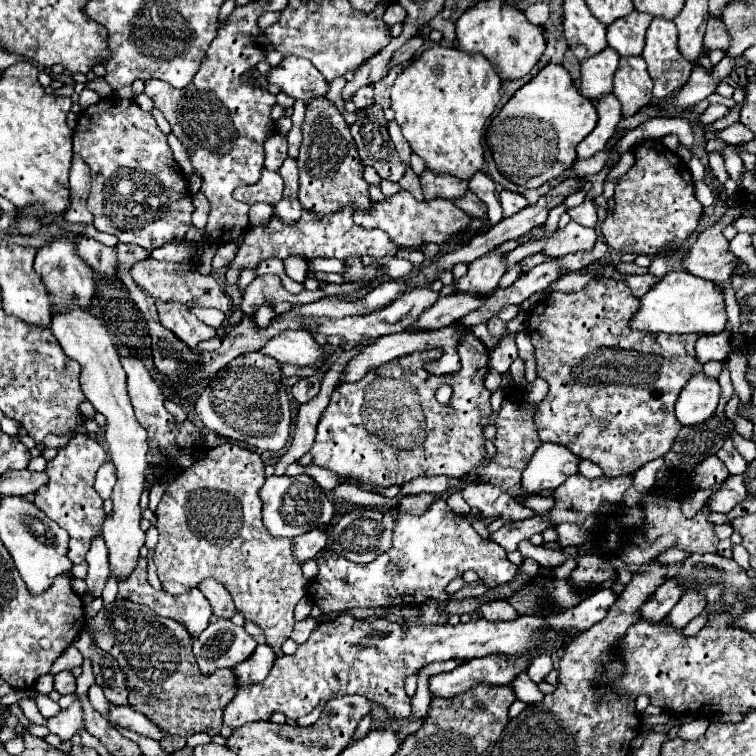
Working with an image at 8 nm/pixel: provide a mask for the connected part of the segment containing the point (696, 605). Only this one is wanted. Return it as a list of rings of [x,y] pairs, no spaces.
[[[689,592],[685,594],[677,604],[675,608],[669,612],[665,624],[677,628],[677,630],[683,630],[695,616],[699,616],[699,612],[703,610],[703,598],[701,596],[695,596],[695,592]]]

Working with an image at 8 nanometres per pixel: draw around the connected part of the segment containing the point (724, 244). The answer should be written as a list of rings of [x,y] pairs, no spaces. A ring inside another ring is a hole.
[[[729,208],[729,210],[723,214],[723,218],[719,220],[719,224],[707,228],[707,230],[697,238],[697,242],[695,242],[695,244],[685,252],[685,256],[683,256],[683,268],[685,268],[689,274],[695,274],[695,276],[699,276],[699,278],[707,278],[707,280],[711,280],[711,282],[723,286],[725,308],[727,308],[727,316],[729,316],[729,328],[737,332],[737,330],[739,330],[737,326],[739,326],[739,312],[741,312],[741,310],[739,310],[739,304],[737,304],[737,300],[735,300],[735,296],[733,296],[733,288],[731,288],[731,272],[733,272],[733,268],[735,268],[737,258],[735,258],[733,252],[729,250],[729,242],[727,242],[725,236],[723,236],[723,228],[729,226],[731,218],[735,218],[735,216],[741,216],[741,210],[739,210],[739,208]]]

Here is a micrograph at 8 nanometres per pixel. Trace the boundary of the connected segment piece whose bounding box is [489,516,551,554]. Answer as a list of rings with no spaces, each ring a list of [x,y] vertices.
[[[533,516],[533,518],[527,518],[523,522],[501,526],[497,532],[493,532],[489,536],[489,540],[503,546],[503,550],[509,554],[509,552],[517,550],[521,540],[527,540],[531,534],[543,532],[545,528],[551,528],[551,520],[547,516]]]

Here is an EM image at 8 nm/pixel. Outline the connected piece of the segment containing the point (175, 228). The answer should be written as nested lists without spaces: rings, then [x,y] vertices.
[[[109,96],[81,110],[73,130],[73,152],[79,154],[91,168],[91,192],[87,198],[87,210],[95,216],[93,226],[97,230],[117,236],[119,242],[137,244],[147,250],[159,248],[167,242],[181,242],[185,238],[193,212],[185,174],[173,160],[167,146],[167,136],[159,130],[155,118],[149,112],[143,112],[135,100]]]

